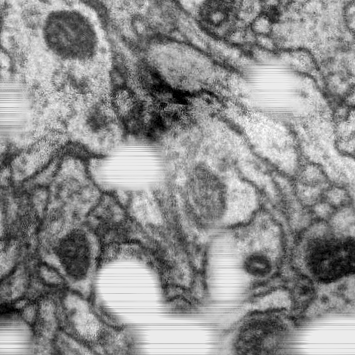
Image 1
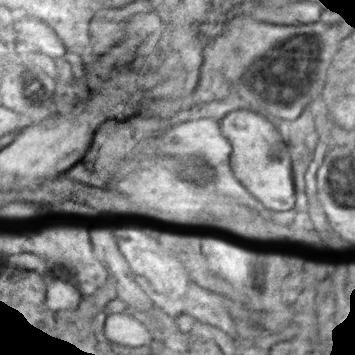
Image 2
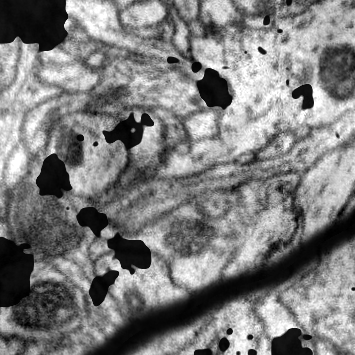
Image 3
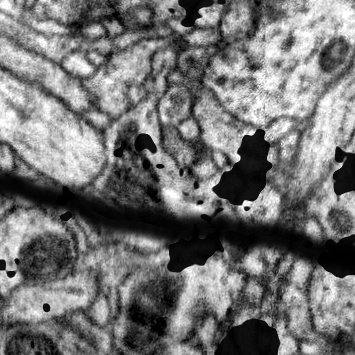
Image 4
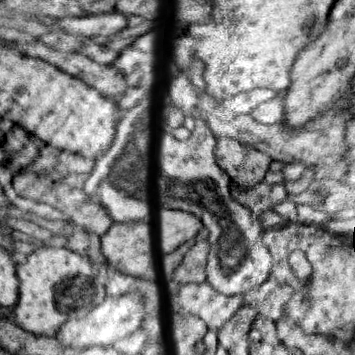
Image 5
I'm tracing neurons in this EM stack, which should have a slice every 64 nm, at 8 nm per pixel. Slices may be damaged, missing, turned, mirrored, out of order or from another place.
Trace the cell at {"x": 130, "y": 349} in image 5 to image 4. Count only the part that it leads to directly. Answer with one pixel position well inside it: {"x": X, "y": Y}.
{"x": 100, "y": 313}

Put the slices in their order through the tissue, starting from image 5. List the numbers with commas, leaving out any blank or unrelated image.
5, 4, 2, 3, 1

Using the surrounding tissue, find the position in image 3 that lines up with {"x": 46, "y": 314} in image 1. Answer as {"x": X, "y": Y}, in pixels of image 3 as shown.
{"x": 52, "y": 74}

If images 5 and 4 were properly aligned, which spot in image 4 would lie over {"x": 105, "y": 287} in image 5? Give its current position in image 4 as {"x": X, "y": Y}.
{"x": 81, "y": 252}

